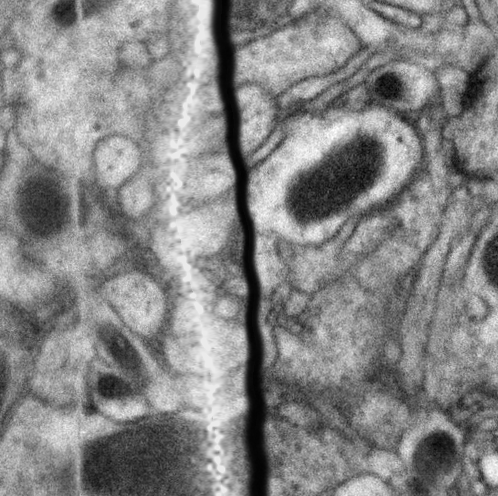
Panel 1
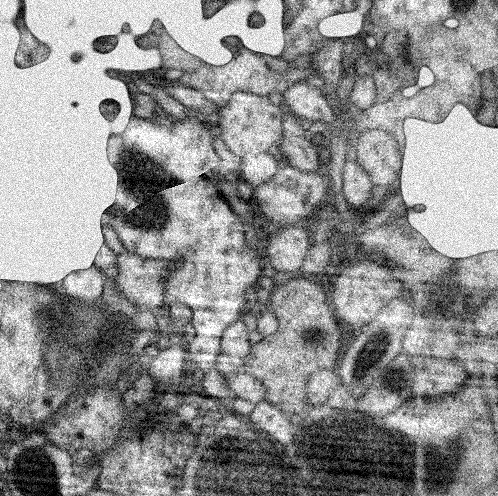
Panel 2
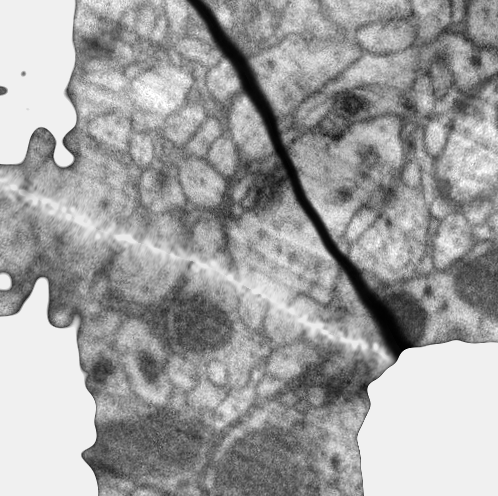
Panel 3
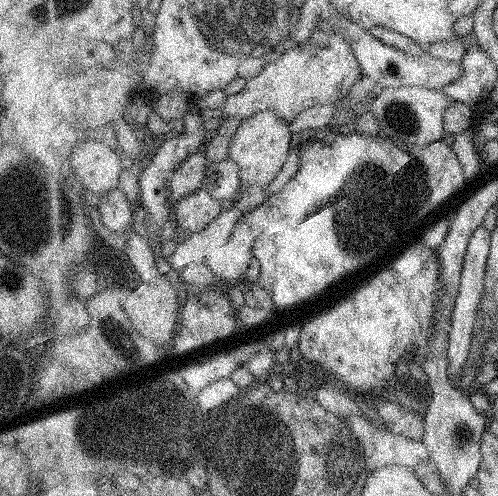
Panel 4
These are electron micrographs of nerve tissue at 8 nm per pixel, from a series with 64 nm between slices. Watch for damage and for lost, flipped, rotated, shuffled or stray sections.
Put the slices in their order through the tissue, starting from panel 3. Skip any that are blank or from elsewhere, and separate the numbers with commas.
3, 2, 1, 4

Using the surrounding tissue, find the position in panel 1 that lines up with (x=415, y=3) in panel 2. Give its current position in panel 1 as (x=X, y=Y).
(x=114, y=17)

